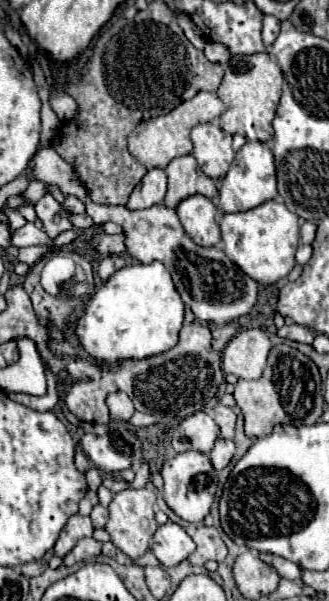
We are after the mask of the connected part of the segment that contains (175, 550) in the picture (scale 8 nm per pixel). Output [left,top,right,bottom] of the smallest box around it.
[151,520,195,568]

